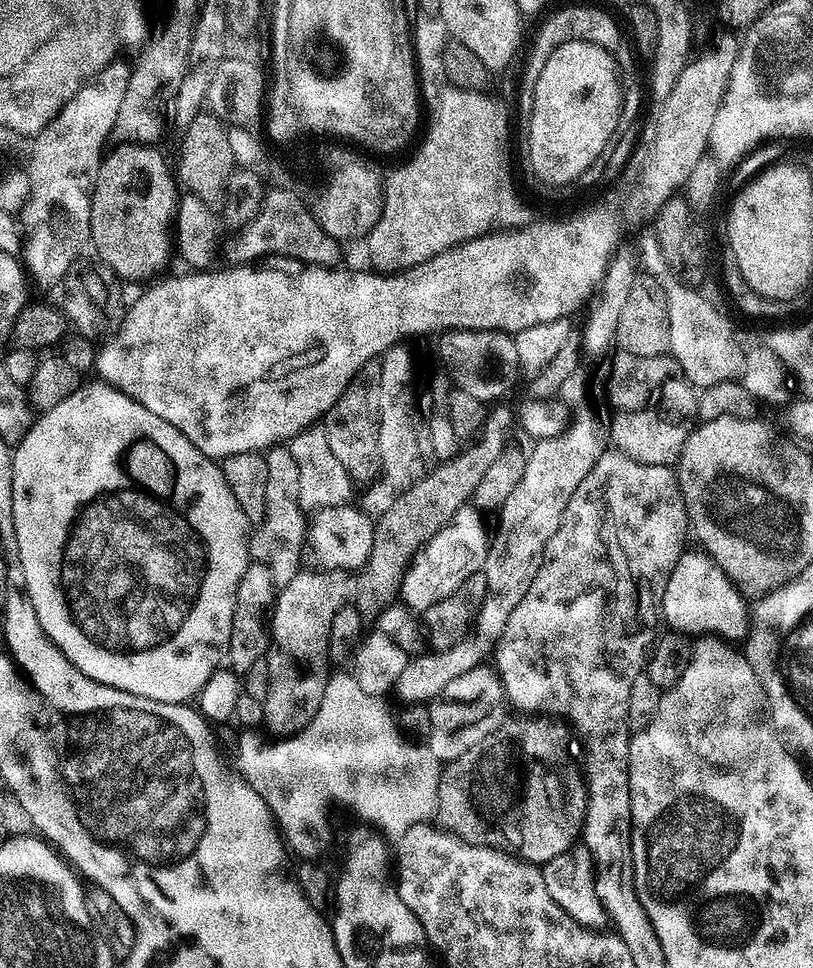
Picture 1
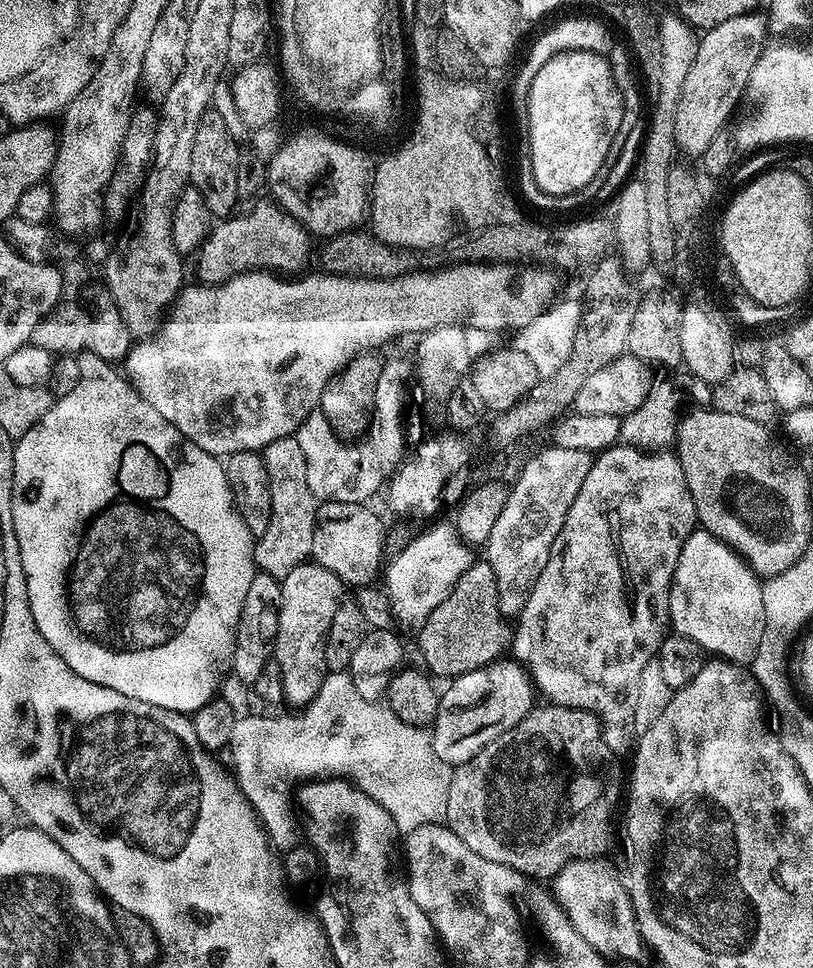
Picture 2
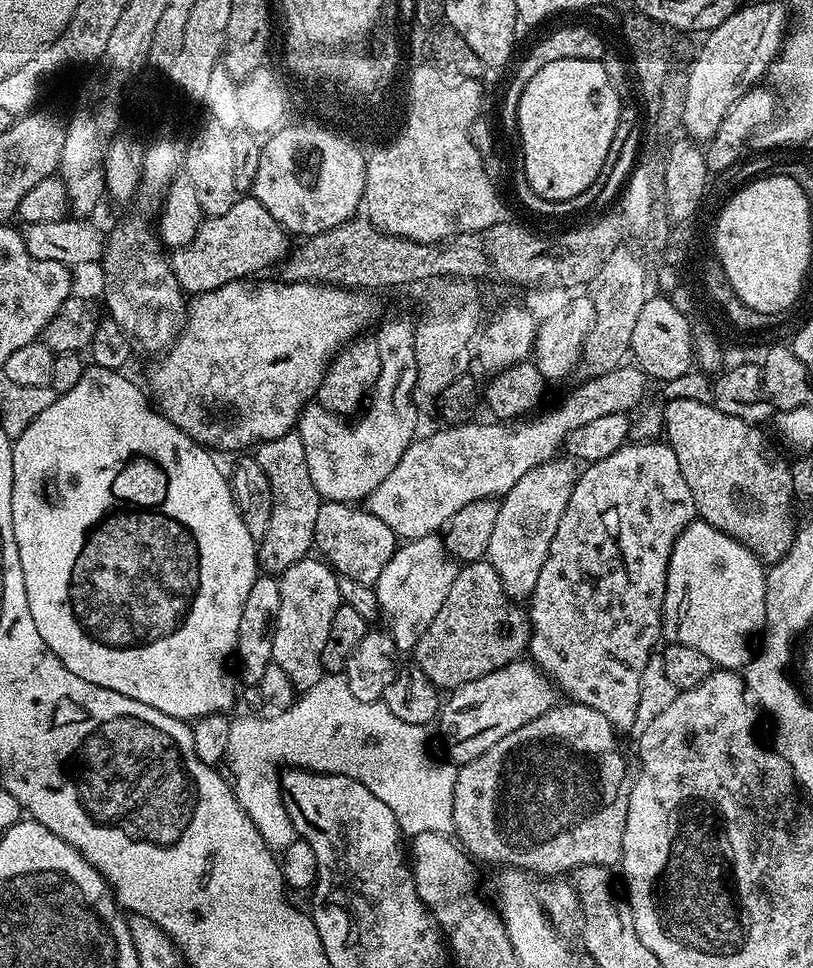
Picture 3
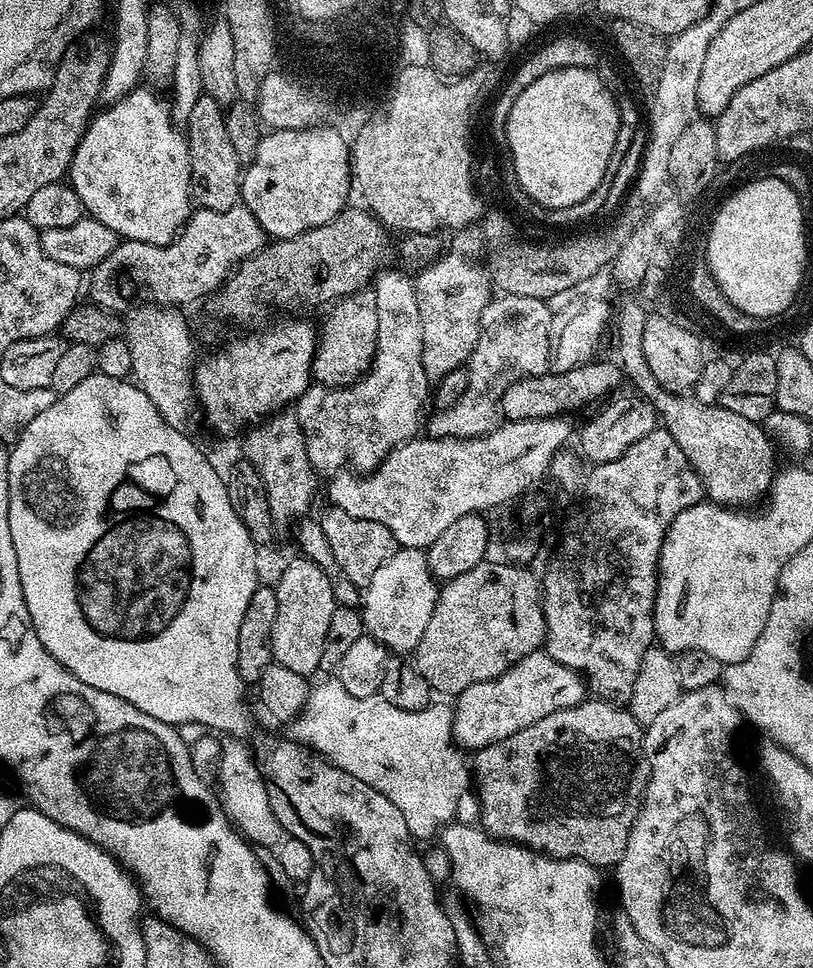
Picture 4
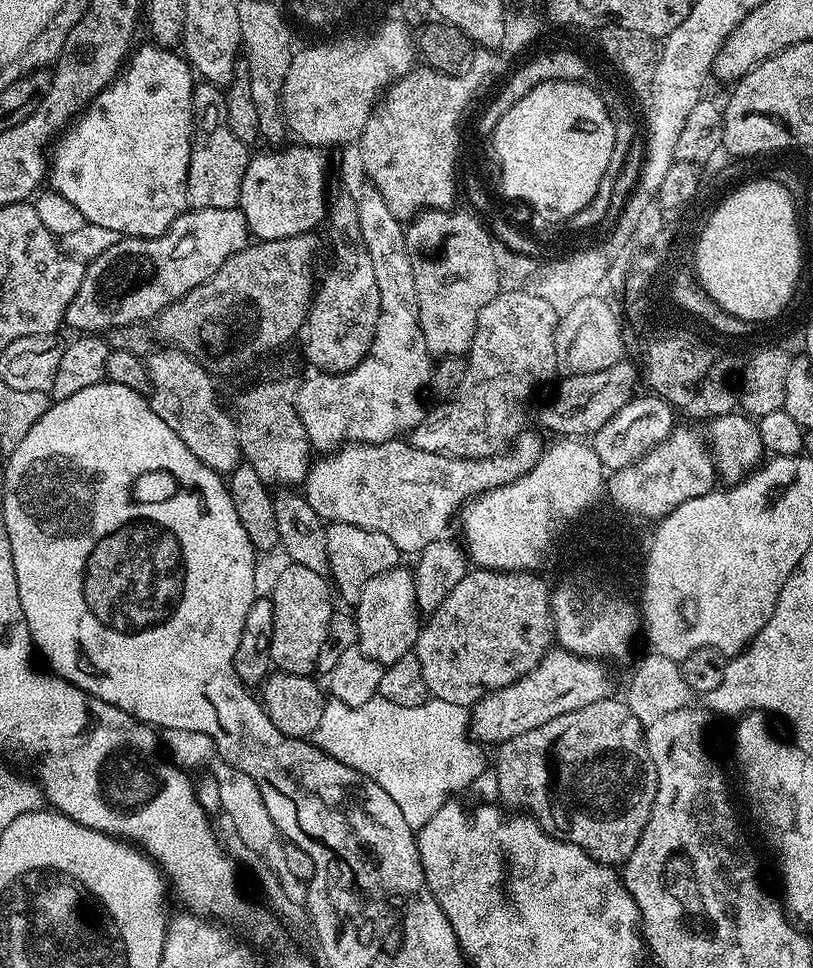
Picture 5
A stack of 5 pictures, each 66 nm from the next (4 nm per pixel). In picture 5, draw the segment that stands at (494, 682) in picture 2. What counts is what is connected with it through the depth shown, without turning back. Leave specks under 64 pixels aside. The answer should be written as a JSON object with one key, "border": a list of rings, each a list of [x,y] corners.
{"border":[[[559,646],[549,648],[530,674],[497,692],[488,693],[474,705],[470,712],[471,735],[485,745],[499,746],[562,714],[582,710],[582,706],[590,706],[590,702],[609,699],[613,695],[612,676],[604,668],[607,667],[601,661],[591,660],[589,656],[579,656]]]}

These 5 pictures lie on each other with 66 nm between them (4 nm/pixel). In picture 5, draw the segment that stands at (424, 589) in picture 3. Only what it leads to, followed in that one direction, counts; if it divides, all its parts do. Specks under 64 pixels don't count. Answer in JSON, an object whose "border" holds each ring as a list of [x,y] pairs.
{"border":[[[397,566],[370,578],[360,591],[359,600],[355,601],[354,615],[358,626],[356,643],[367,656],[377,660],[381,666],[387,666],[409,655],[416,647],[422,627],[416,606],[415,575],[409,569],[407,572],[404,566]]]}

